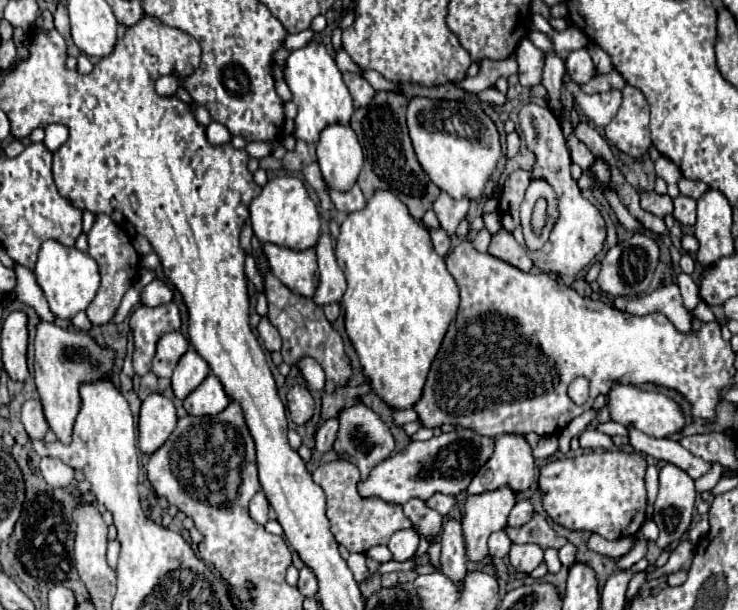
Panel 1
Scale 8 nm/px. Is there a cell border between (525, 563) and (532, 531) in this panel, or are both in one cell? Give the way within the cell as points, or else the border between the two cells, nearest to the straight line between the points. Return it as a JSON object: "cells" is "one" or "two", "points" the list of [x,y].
{"cells":"two","points":[[513,544],[536,543],[536,545],[540,545],[540,547],[542,547],[544,551]]}

